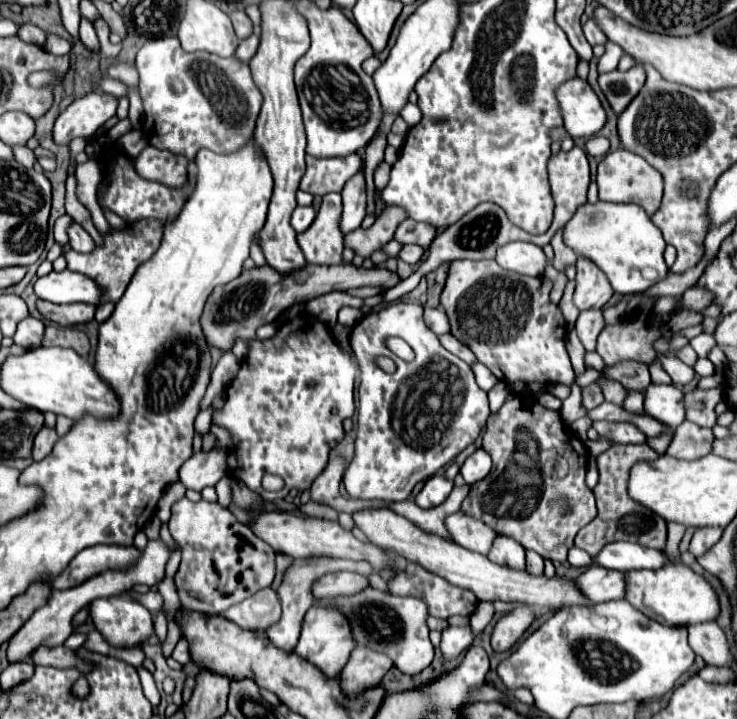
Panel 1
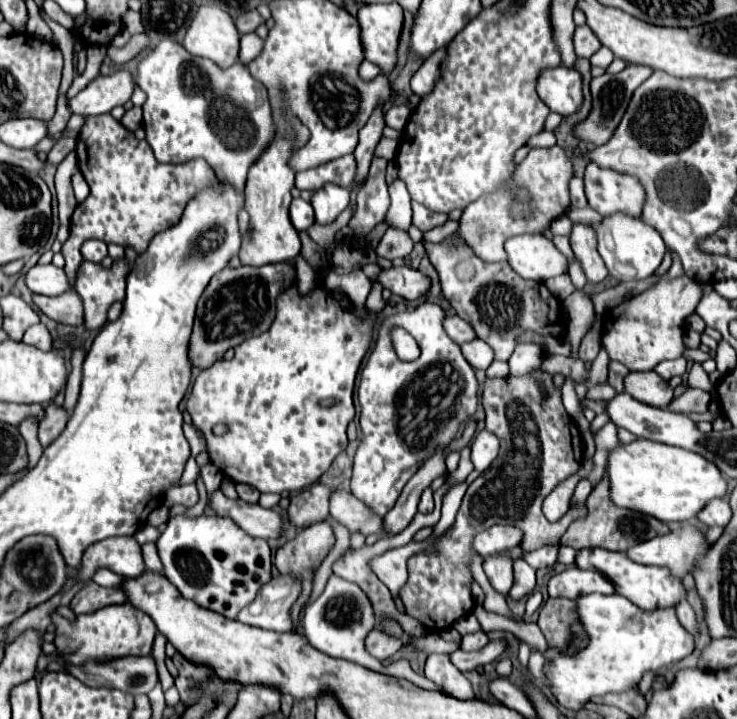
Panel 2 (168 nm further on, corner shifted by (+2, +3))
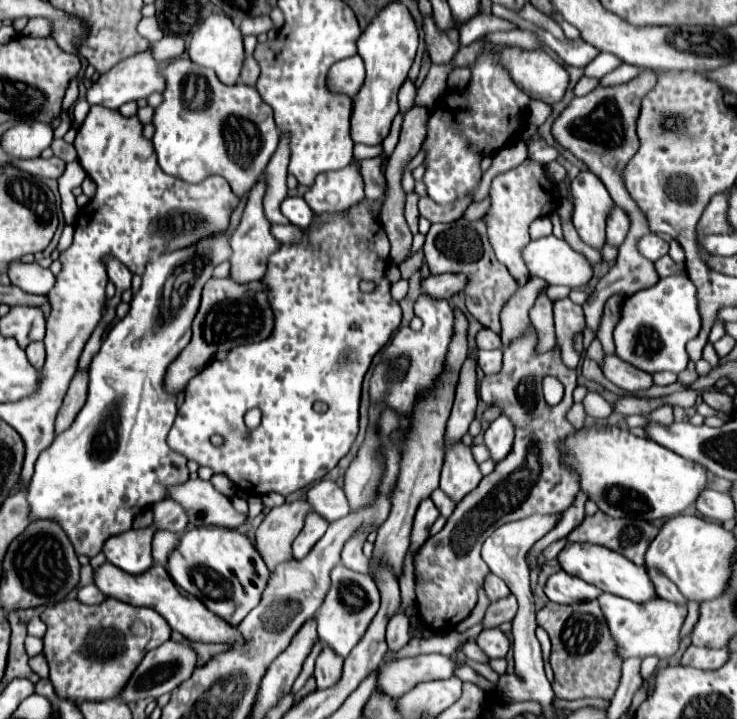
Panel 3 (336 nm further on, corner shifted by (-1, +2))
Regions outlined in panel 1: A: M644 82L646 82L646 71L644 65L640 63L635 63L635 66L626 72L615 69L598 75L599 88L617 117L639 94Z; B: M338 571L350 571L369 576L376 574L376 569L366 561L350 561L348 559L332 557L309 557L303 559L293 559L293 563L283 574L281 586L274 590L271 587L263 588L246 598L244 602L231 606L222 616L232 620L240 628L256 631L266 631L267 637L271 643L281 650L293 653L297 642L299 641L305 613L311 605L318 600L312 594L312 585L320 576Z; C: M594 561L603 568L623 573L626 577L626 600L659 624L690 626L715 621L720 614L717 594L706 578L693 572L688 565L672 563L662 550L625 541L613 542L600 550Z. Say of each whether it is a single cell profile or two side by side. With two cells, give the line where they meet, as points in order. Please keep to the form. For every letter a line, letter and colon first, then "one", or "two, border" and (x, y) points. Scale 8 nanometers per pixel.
A: one
B: two, border (276, 590), (281, 604), (281, 612), (279, 618), (266, 631)
C: two, border (670, 562), (653, 569), (629, 569), (622, 572)

